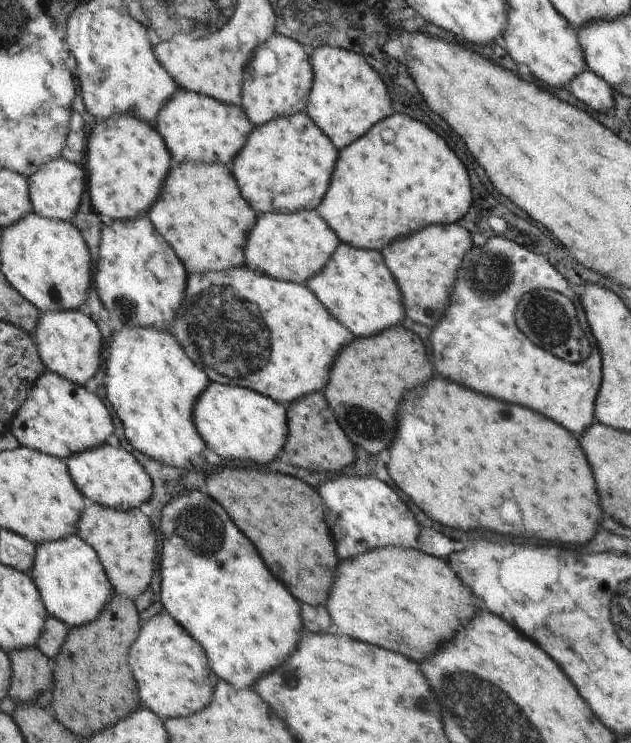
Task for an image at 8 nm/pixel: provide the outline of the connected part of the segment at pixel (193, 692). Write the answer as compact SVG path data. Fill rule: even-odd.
M167 613L152 616L146 623L141 623L127 660L139 686L142 705L163 719L202 710L212 699L219 679L206 658L201 644Z

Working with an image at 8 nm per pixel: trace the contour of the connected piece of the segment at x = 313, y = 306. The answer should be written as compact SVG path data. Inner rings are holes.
M246 265L223 271L205 272L203 275L200 273L188 273L184 300L170 333L172 333L180 343L186 356L188 356L194 364L205 369L211 380L224 383L225 385L249 388L250 390L270 397L272 400L284 406L289 405L293 400L299 399L304 395L310 395L312 392L320 392L320 390L328 384L328 374L330 373L332 364L335 364L336 356L340 354L340 349L349 345L352 340L355 339L355 336L324 308L320 300L314 296L313 292L306 285L278 280L264 273L257 273Z

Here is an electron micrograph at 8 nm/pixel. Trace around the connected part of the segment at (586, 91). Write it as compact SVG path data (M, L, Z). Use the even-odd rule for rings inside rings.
M586 70L572 79L568 84L568 89L577 100L584 102L595 112L614 112L613 88L592 71Z

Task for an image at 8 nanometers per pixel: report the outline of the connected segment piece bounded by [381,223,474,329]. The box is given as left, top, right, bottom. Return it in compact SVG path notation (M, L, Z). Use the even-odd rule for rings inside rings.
M456 223L430 225L381 250L384 262L400 287L409 324L418 322L432 329L440 322L451 303L451 291L463 258L474 246L470 234Z

